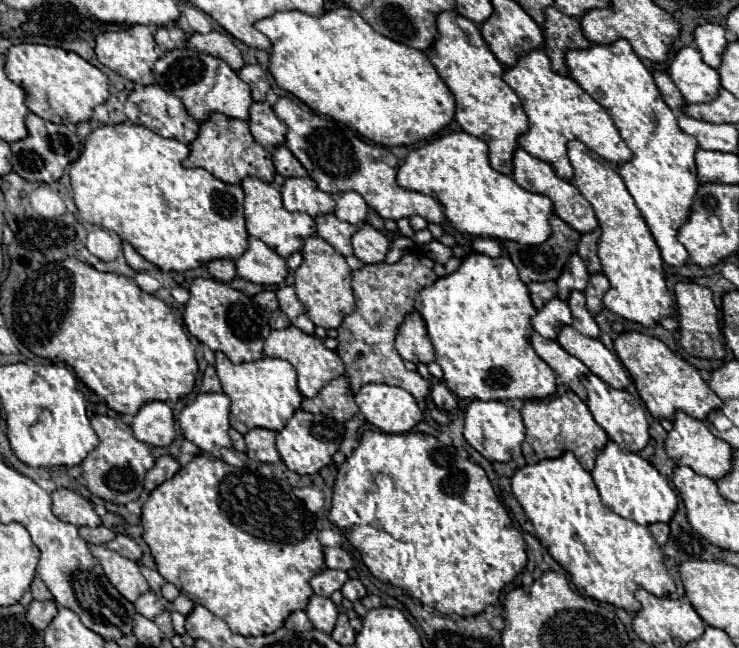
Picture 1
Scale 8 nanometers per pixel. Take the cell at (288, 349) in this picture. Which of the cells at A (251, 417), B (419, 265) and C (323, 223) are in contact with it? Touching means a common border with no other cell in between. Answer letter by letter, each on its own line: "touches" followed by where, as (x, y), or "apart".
A: touches (293, 367)
B: touches (341, 361)
C: apart

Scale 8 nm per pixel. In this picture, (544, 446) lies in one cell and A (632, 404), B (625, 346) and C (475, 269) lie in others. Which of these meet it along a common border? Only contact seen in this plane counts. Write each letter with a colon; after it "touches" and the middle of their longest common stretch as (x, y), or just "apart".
A: touches (596, 421)
B: apart
C: touches (537, 399)

